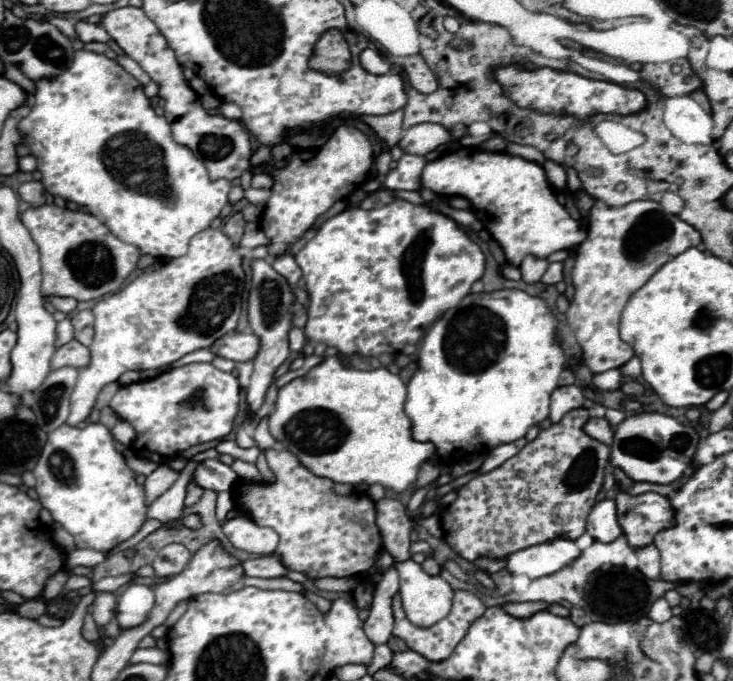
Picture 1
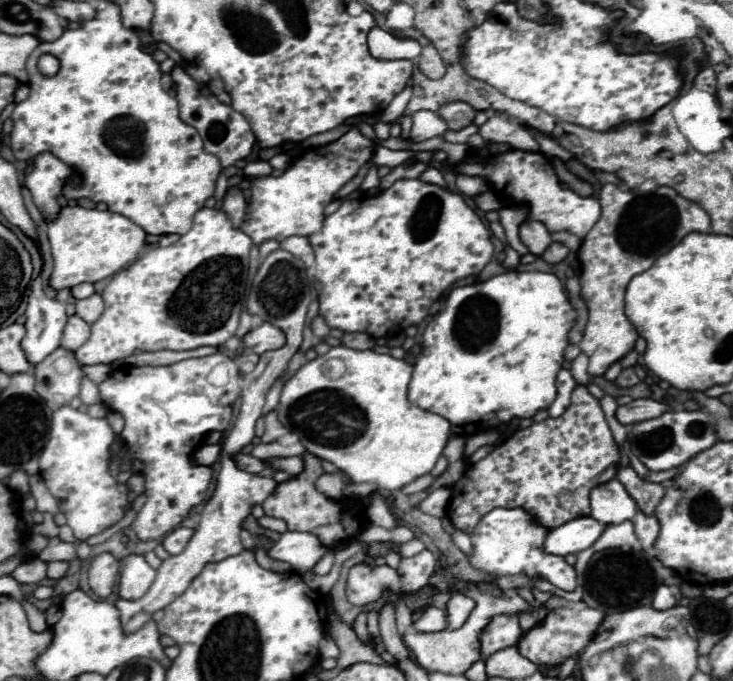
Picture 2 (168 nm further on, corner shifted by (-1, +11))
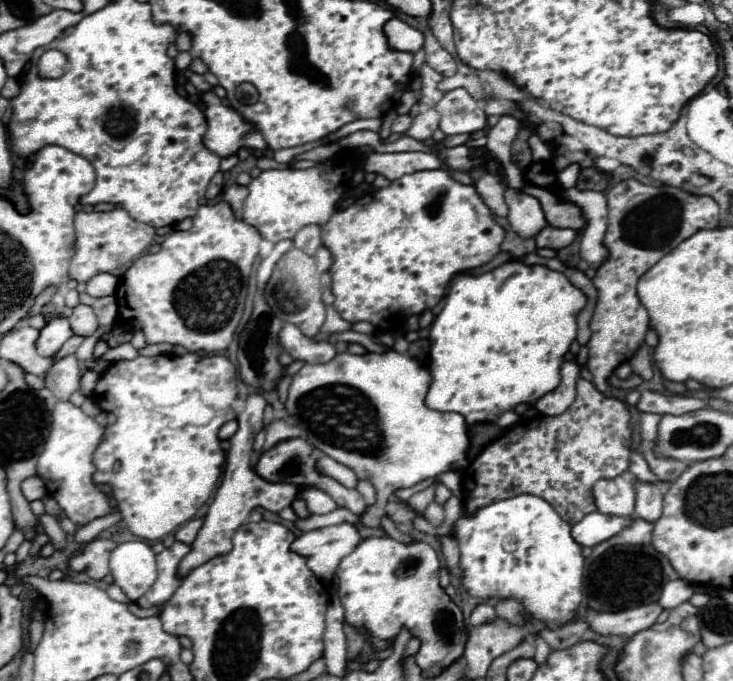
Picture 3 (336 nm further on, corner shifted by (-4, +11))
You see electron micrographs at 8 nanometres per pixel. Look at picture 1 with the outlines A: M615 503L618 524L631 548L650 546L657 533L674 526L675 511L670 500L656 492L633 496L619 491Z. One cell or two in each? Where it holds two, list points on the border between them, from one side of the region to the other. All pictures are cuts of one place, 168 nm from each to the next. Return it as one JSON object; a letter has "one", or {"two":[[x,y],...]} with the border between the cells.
{"A":"one"}

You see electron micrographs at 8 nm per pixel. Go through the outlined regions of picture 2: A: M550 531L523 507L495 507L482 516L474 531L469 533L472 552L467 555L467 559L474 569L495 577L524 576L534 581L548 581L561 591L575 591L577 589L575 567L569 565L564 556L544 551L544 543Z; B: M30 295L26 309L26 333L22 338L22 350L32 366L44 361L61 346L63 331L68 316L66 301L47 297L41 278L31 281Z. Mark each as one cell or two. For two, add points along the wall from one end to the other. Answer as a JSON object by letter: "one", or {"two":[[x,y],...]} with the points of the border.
{"A":"one","B":"one"}

